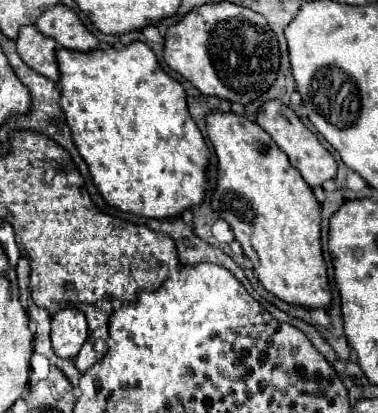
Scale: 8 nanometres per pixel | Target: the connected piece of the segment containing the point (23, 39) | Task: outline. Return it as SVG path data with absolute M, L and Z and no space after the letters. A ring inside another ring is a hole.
M34 25L20 27L18 39L16 39L16 51L20 51L20 57L28 67L32 67L36 73L58 81L58 65L56 65L56 41L42 35Z

